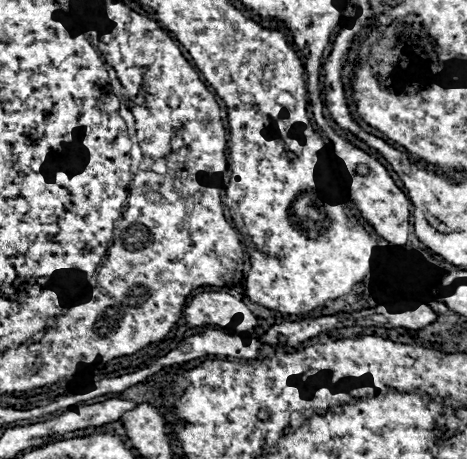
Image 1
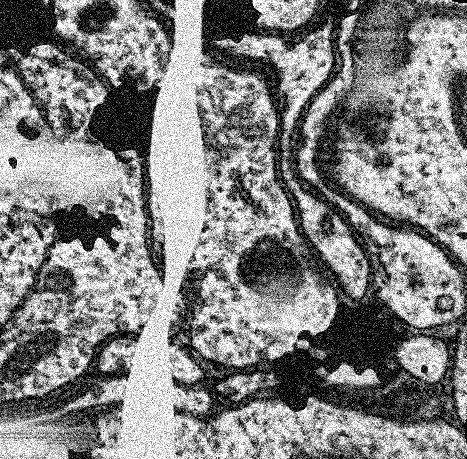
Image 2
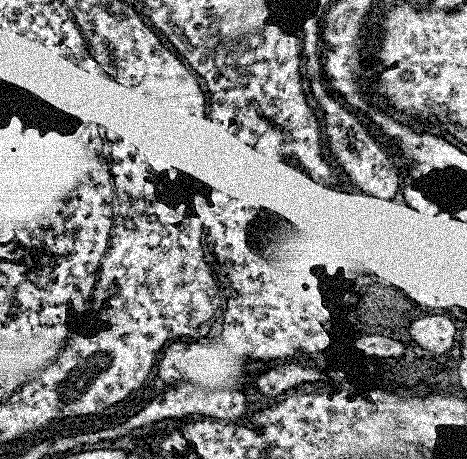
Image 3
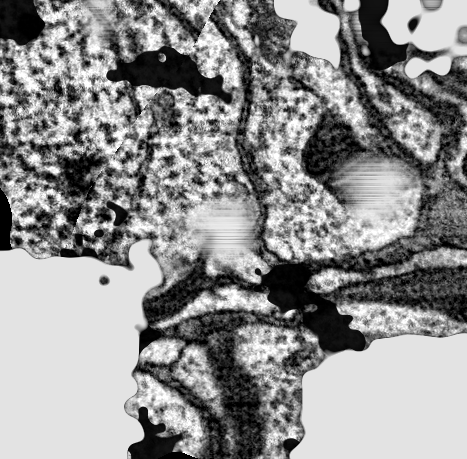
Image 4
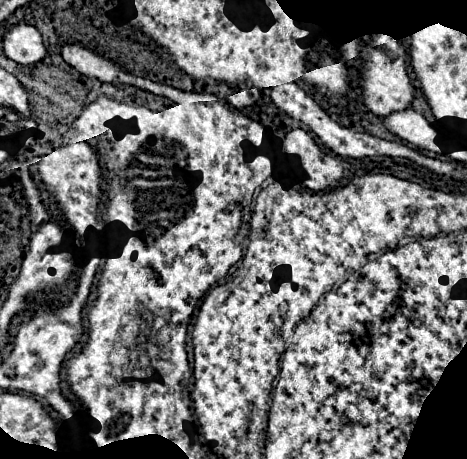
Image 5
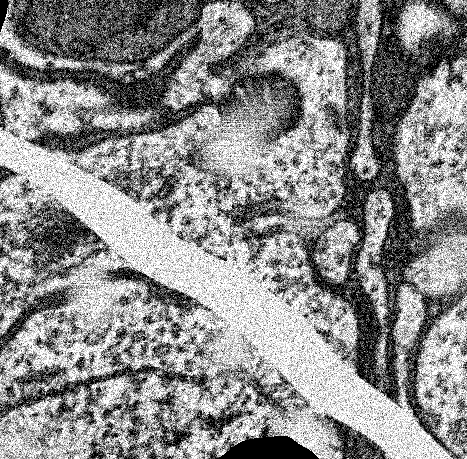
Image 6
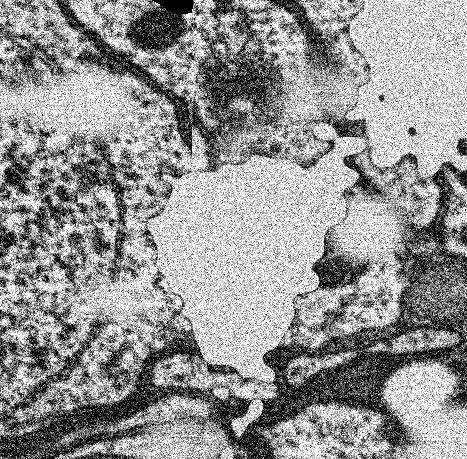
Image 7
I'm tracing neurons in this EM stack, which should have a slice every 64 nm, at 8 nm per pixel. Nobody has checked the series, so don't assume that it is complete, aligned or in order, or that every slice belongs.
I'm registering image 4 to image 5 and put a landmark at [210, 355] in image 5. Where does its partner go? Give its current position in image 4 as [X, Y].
[212, 45]

